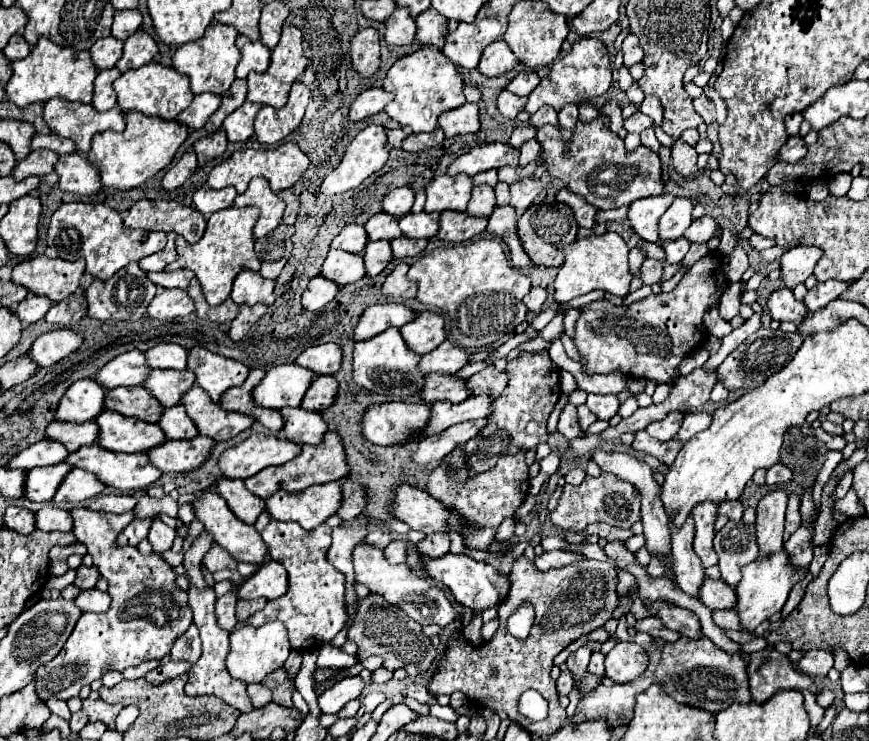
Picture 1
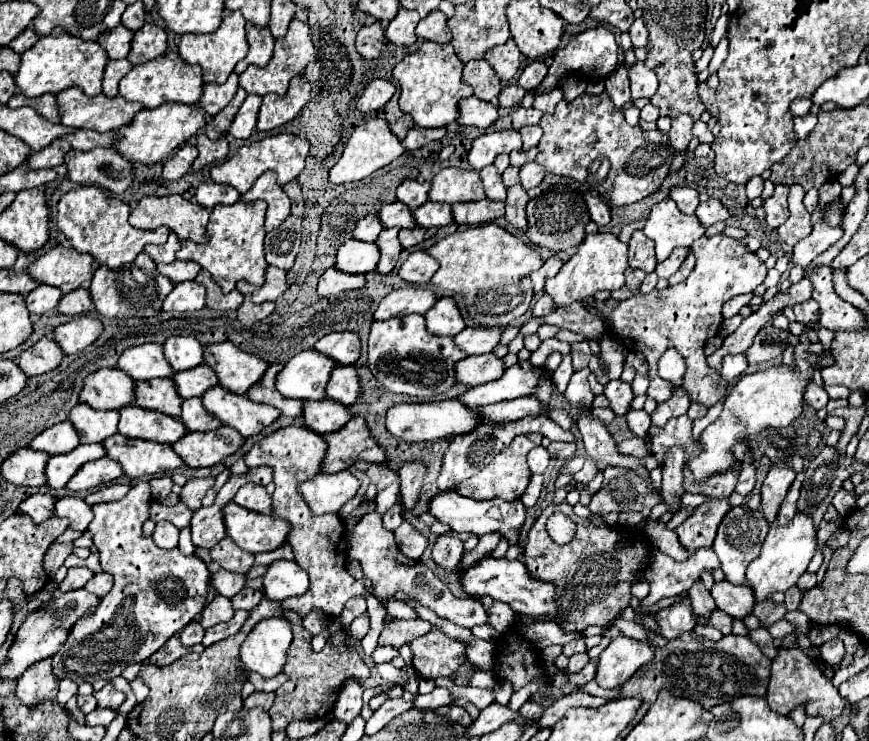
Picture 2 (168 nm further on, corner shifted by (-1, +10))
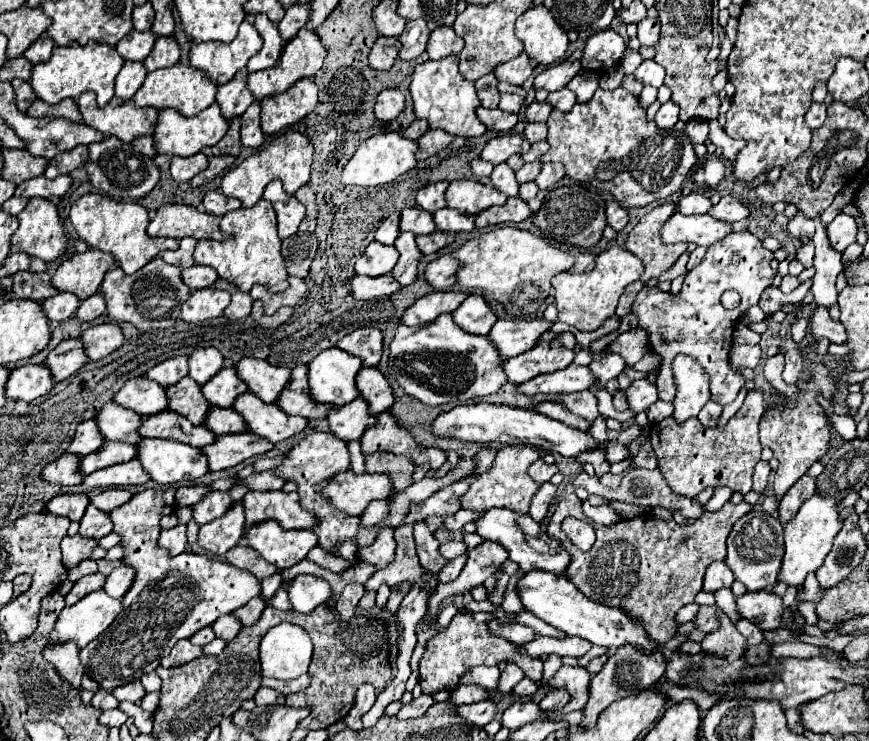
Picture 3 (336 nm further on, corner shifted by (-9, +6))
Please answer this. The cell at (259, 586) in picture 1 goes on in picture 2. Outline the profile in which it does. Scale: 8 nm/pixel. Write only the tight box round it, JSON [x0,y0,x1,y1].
[262,559,308,601]

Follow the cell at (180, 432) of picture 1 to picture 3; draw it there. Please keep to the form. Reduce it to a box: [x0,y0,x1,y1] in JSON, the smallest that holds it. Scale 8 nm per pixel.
[206,407,248,435]

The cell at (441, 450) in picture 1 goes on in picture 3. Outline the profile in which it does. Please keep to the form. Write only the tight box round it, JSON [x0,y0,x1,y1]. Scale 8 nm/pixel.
[534,401,590,431]

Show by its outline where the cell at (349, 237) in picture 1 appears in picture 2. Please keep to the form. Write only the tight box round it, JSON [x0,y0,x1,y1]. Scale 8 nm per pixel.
[352,215,382,241]

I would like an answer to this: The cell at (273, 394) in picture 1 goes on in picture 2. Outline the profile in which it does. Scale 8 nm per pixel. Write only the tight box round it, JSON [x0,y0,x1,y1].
[276,349,336,399]

